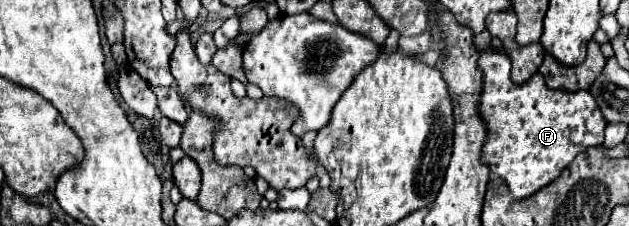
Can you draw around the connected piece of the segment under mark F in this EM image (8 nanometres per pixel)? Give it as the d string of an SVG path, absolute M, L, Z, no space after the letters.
M484 51L478 65L484 71L480 115L488 123L482 161L506 181L516 199L530 197L552 183L586 147L604 143L606 121L588 91L546 89L540 73L534 73L528 83L516 85L510 79L510 57L504 53Z

